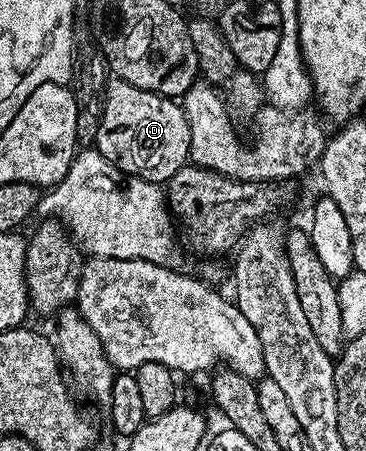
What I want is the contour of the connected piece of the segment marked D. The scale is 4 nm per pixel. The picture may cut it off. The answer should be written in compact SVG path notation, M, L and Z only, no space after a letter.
M116 77L110 78L106 82L105 104L101 110L95 150L103 157L107 157L107 161L111 165L115 165L128 175L165 185L180 167L186 166L190 162L190 145L191 129L187 125L184 106L176 98L156 95Z

